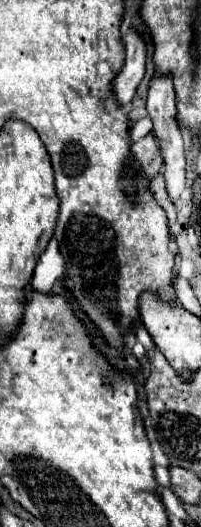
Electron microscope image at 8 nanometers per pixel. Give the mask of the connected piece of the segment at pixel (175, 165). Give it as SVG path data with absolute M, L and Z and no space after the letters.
M157 73L149 85L147 111L149 111L149 117L153 119L153 135L161 143L161 151L163 151L163 159L165 159L163 173L165 173L165 181L167 181L167 191L173 201L177 201L181 191L185 189L185 153L183 153L183 137L181 137L181 131L179 131L177 119L175 119L175 113L177 113L175 105L177 105L177 97L175 97L171 75Z

